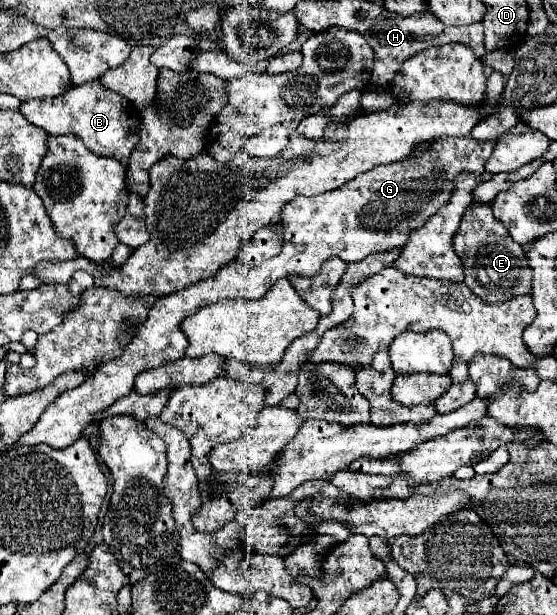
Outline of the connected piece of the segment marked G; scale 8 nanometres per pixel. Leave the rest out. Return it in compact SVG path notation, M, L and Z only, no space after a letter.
M472 137L464 139L436 139L430 149L426 149L420 157L408 157L398 163L374 167L358 179L346 183L338 191L326 191L316 197L294 199L282 209L282 227L284 227L284 247L280 255L268 259L256 269L244 271L234 263L228 263L218 271L214 279L206 279L202 283L190 285L174 295L160 297L152 309L148 311L148 319L142 323L138 333L132 337L124 353L112 361L102 363L92 377L88 377L76 389L68 389L62 393L38 419L32 431L24 433L18 439L20 445L50 445L54 449L70 447L82 431L92 423L96 413L106 411L120 397L128 395L134 389L134 379L138 373L172 363L180 359L188 347L180 331L180 323L196 313L198 309L216 303L220 299L260 299L264 293L286 275L314 275L322 263L330 257L340 257L346 263L362 261L370 253L382 253L392 249L402 249L406 245L406 235L414 227L422 227L438 207L444 207L450 201L450 191L454 187L454 179L462 171L470 171L472 175L484 173L484 163L492 155L494 143L478 143Z

